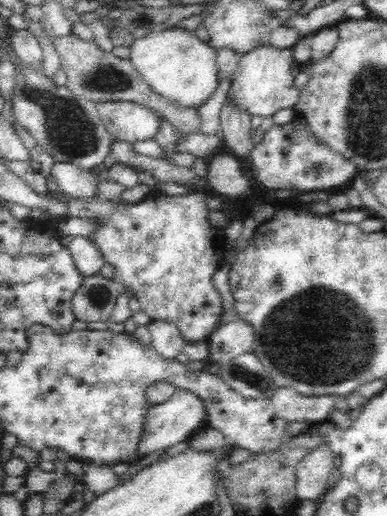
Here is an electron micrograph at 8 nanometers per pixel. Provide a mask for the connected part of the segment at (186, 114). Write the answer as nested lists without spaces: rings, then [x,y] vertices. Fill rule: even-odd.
[[[72,34],[57,39],[54,46],[61,60],[60,69],[67,76],[65,87],[71,90],[73,96],[92,102],[105,101],[105,99],[127,100],[144,105],[145,108],[165,116],[172,126],[181,128],[182,134],[196,129],[198,125],[196,109],[180,109],[178,105],[167,102],[157,95],[157,92],[151,91],[147,82],[133,67],[130,59],[121,59],[112,52],[103,51],[94,38],[87,41]]]

